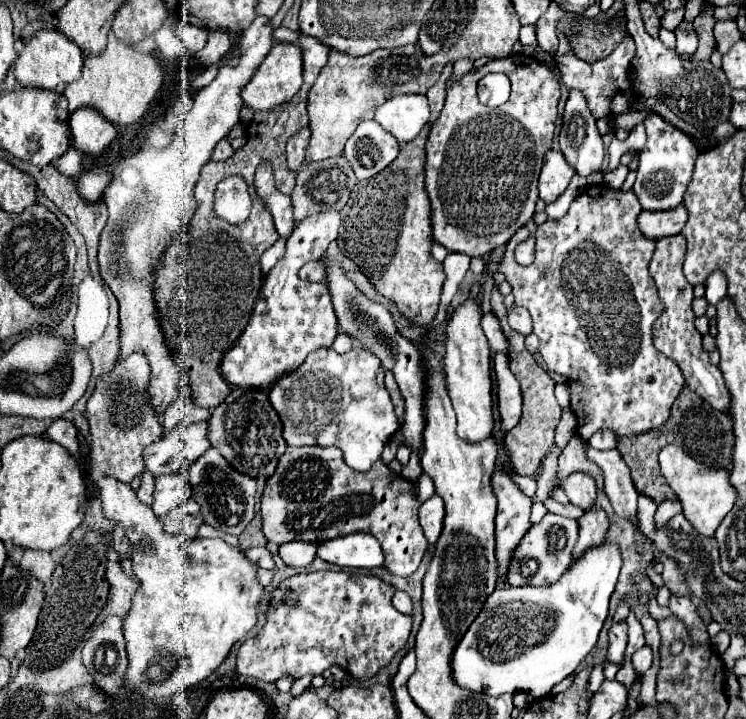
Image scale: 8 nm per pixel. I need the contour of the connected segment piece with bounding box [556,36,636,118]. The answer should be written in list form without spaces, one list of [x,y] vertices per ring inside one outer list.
[[[626,36],[622,40],[622,44],[610,56],[606,56],[604,60],[584,62],[584,60],[576,58],[574,52],[570,50],[562,58],[558,58],[556,64],[558,64],[560,72],[562,72],[562,82],[566,84],[566,88],[568,90],[576,88],[576,90],[580,90],[586,96],[588,106],[590,106],[594,118],[614,118],[618,114],[628,112],[630,104],[636,100],[636,94],[634,94],[632,84],[630,84],[630,78],[628,78],[630,60],[634,58],[634,54],[636,54],[634,40],[630,36]]]

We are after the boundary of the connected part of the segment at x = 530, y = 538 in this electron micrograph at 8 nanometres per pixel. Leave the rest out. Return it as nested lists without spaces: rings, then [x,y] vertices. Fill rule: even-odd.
[[[546,514],[538,524],[532,524],[524,534],[524,540],[512,552],[512,564],[508,568],[510,586],[544,586],[554,584],[562,572],[572,564],[572,548],[578,540],[578,522],[556,514]]]

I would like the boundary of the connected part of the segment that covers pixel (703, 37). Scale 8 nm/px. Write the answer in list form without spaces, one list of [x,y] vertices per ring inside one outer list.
[[[694,28],[699,39],[698,50],[691,56],[691,60],[709,60],[715,50],[710,44],[710,34],[713,34],[713,28]]]

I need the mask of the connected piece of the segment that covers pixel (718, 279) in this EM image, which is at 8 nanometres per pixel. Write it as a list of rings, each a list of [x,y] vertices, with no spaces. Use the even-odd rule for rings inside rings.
[[[712,272],[712,276],[708,276],[708,282],[704,282],[704,286],[706,286],[706,300],[714,306],[726,296],[726,280],[722,272]]]

